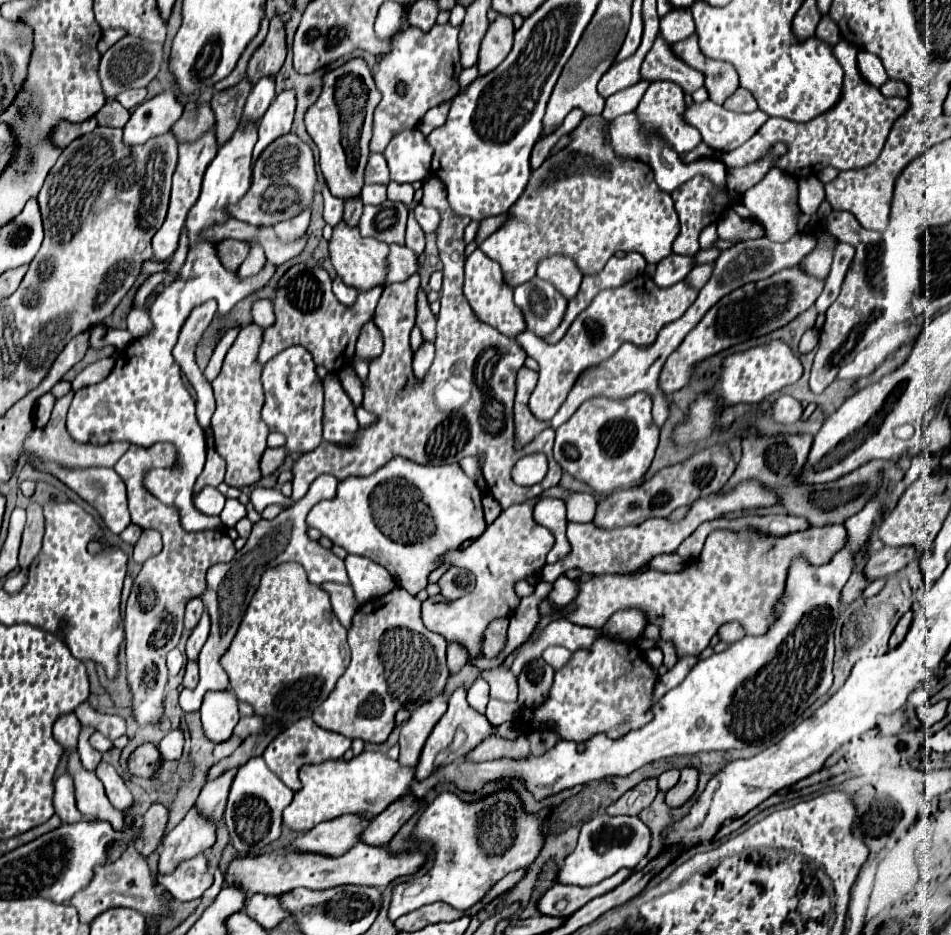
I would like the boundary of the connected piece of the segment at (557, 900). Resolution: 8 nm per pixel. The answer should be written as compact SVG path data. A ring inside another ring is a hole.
M620 869L612 877L600 881L592 887L576 887L576 885L552 885L536 903L536 909L544 917L570 917L574 911L584 907L588 901L612 891L622 881L628 879L632 869Z

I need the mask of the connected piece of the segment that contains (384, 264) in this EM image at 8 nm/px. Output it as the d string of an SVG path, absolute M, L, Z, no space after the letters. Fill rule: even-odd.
M342 221L334 227L332 241L328 243L330 261L338 273L338 277L356 291L368 291L374 285L386 285L386 271L388 271L388 245L376 239L364 239L358 227L348 227Z

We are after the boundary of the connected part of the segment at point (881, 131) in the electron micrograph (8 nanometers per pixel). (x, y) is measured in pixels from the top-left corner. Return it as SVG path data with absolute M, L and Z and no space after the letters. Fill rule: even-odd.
M838 41L834 45L834 55L844 69L842 99L838 101L838 105L834 109L830 109L828 113L824 113L808 123L794 123L788 119L772 117L762 125L762 129L754 137L750 137L744 145L740 145L732 153L728 153L728 157L726 157L728 189L733 195L742 195L750 187L754 187L768 173L768 169L776 167L776 157L782 157L786 153L786 145L788 145L788 153L778 161L778 167L788 171L788 175L796 175L796 177L816 175L818 171L822 171L824 167L830 167L830 165L844 171L844 169L860 169L860 167L866 167L876 161L894 121L906 113L908 101L900 99L900 97L888 99L888 97L880 95L878 87L872 87L868 81L864 81L858 71L856 53L858 53L858 49L846 41Z

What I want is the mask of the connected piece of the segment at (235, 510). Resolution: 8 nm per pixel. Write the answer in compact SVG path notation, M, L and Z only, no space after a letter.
M226 499L226 507L220 513L220 519L222 519L222 523L226 527L234 527L246 515L248 515L248 511L246 511L246 507L238 499Z

